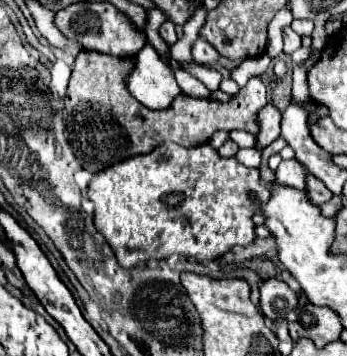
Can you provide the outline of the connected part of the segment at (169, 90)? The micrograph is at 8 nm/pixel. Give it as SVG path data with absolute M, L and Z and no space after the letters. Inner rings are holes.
M145 45L135 57L131 73L127 75L127 89L149 109L171 107L173 99L181 95L171 67L159 59L159 53L151 45Z

